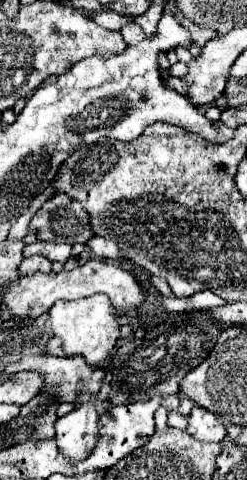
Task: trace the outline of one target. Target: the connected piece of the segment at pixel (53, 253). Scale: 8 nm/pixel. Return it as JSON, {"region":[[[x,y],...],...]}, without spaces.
{"region":[[[35,242],[31,246],[25,246],[23,254],[25,256],[39,254],[39,256],[45,256],[47,260],[51,260],[51,262],[65,264],[71,256],[71,246],[63,244],[63,242]]]}

